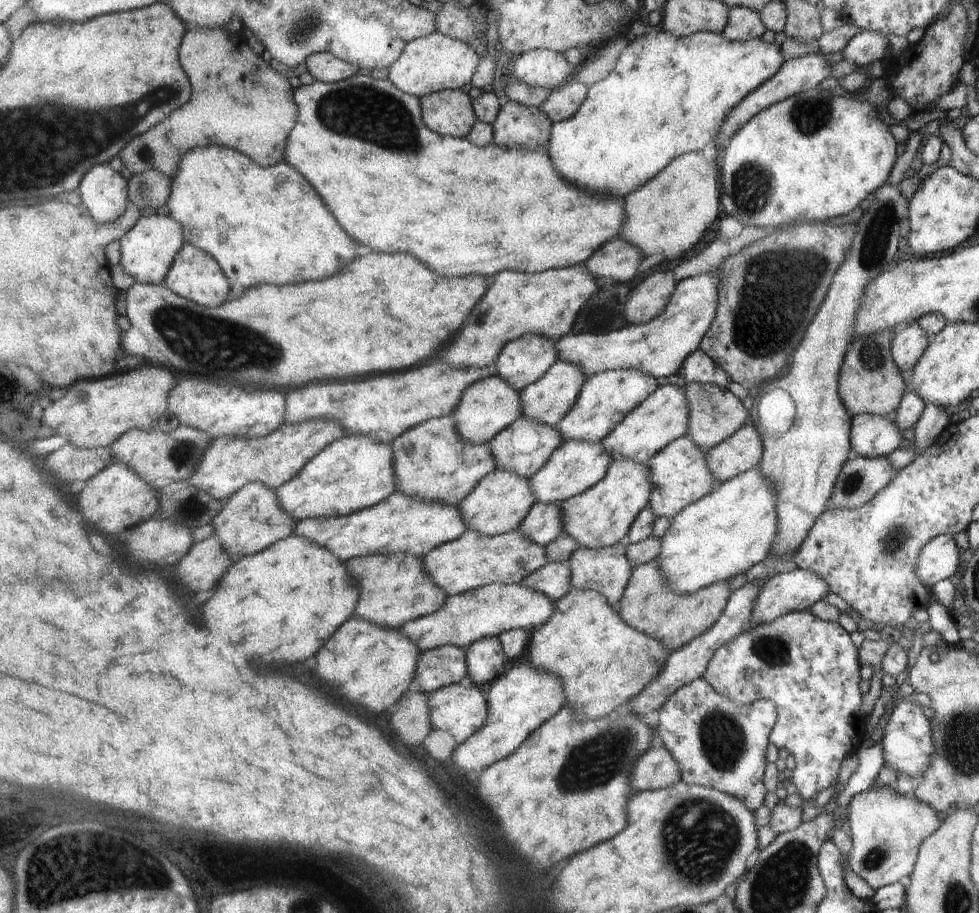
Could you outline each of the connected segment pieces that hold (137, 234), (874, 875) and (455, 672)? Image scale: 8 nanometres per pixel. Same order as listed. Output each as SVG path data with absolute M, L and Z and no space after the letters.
M157 213L142 216L141 220L120 240L120 265L135 282L161 285L167 278L175 257L186 245L183 226L171 216L161 216Z
M871 786L869 790L854 794L849 799L848 806L844 813L849 823L848 834L851 837L851 850L845 858L845 863L849 866L851 872L861 878L872 890L877 890L882 886L895 884L899 878L909 876L913 870L917 851L921 842L929 838L943 822L946 814L935 814L927 804L921 804L915 797L905 798L905 795L897 794L889 786Z
M451 645L442 646L422 652L414 687L431 694L443 687L468 681L468 675L466 649Z

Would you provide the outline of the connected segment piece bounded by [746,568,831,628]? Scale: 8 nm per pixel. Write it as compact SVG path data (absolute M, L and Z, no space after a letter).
M801 568L791 570L791 572L777 573L765 580L761 586L759 594L751 608L751 616L747 620L747 627L755 628L761 624L769 624L779 616L785 616L788 612L808 609L813 602L821 600L825 594L830 594L829 586L823 582L823 578L811 570L801 570Z

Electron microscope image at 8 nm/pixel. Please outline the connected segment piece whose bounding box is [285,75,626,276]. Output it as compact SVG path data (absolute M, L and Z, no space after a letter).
M357 75L349 80L338 83L317 81L314 84L301 84L294 90L295 102L298 104L298 123L287 140L285 148L285 161L291 162L293 168L298 168L311 180L319 196L331 204L329 208L339 224L347 230L351 238L355 238L362 245L367 245L377 252L411 252L419 256L435 272L445 276L467 276L467 274L485 274L493 276L503 270L521 270L525 274L535 274L546 270L573 268L577 264L587 262L595 251L605 244L615 240L621 232L626 220L625 201L621 196L595 194L567 182L555 168L546 148L525 150L525 148L503 148L493 143L491 146L479 148L473 146L468 138L455 138L443 136L433 132L423 120L422 102L417 96L403 92L391 80L377 80L371 75Z

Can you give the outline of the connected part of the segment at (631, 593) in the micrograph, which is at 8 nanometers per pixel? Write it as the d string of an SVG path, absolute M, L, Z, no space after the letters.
M653 561L634 568L618 611L630 624L642 631L643 634L659 640L670 652L687 646L703 632L713 627L721 618L729 596L727 581L706 586L695 594L679 596L677 592L671 592L671 586L669 586L665 574L659 570L657 562Z

